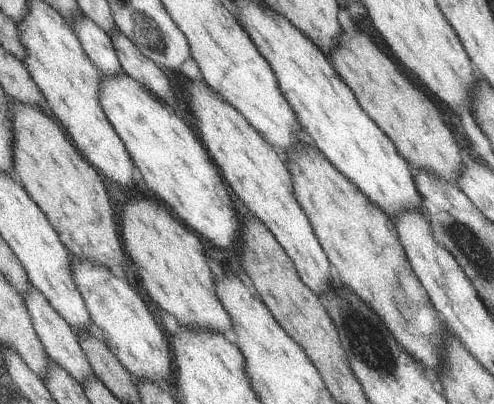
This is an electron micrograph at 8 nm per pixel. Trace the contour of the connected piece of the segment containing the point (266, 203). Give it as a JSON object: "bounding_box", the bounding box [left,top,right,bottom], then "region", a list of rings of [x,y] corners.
{"bounding_box":[184,80,330,297],"region":[[[184,80],[184,93],[188,105],[196,118],[198,129],[195,131],[205,146],[211,159],[219,169],[221,177],[246,205],[250,215],[254,215],[269,233],[278,241],[284,252],[292,259],[292,264],[300,280],[320,297],[330,283],[330,269],[306,213],[300,208],[292,186],[292,175],[287,163],[272,145],[260,137],[252,125],[230,105],[226,105],[216,91],[212,91],[204,81]]]}

